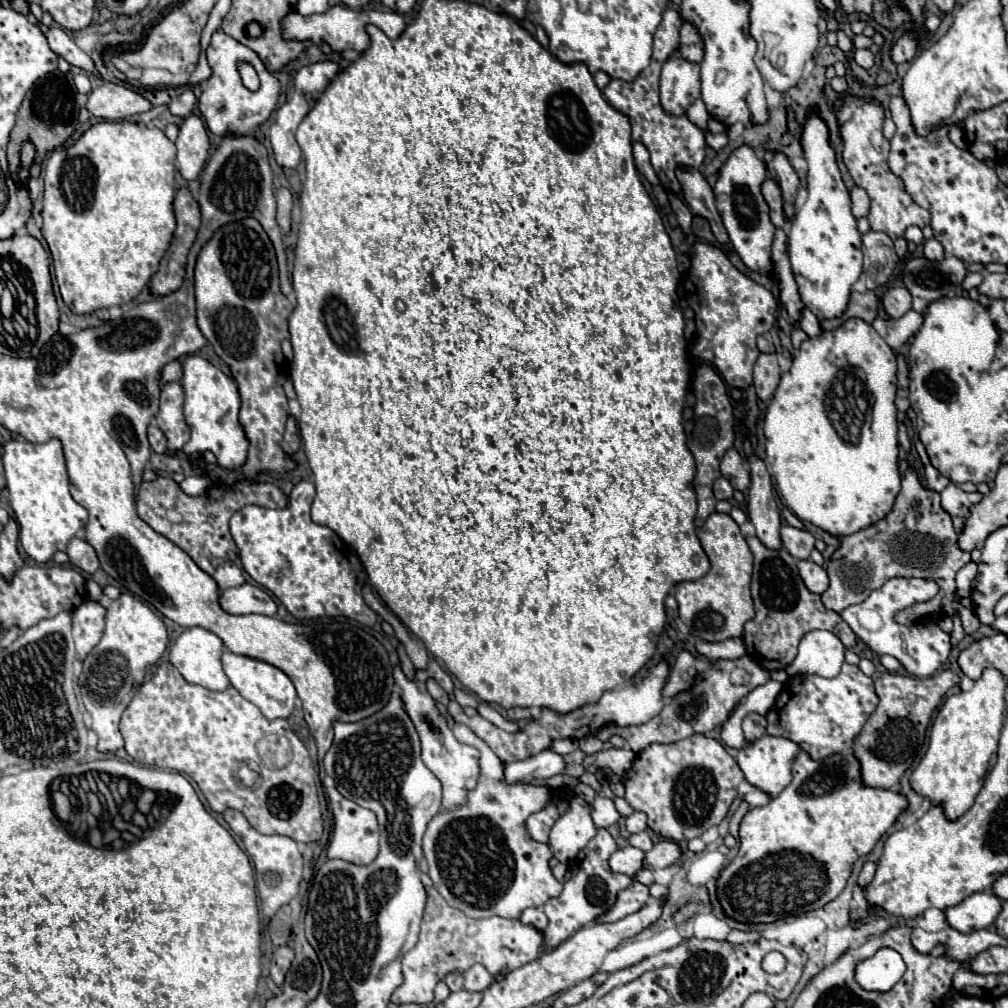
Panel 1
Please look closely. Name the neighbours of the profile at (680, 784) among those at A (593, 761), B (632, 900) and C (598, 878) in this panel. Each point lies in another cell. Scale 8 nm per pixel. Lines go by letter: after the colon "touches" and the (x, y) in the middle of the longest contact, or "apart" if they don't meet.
A: touches (630, 767)
B: apart
C: apart

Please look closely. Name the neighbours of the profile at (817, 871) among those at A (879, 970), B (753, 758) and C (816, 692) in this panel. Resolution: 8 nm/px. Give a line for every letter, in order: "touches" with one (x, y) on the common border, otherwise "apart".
A: apart
B: touches (791, 777)
C: touches (823, 758)

